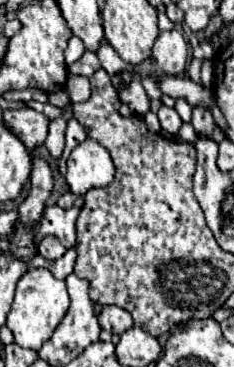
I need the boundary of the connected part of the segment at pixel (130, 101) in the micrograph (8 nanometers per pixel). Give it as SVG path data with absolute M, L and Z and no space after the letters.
M139 75L131 81L129 87L121 87L119 77L113 77L113 83L115 83L115 89L119 91L119 99L121 99L123 103L127 103L133 113L145 115L145 113L149 111L149 97L147 97L147 93L145 93L145 89L143 89L143 85L141 85Z

